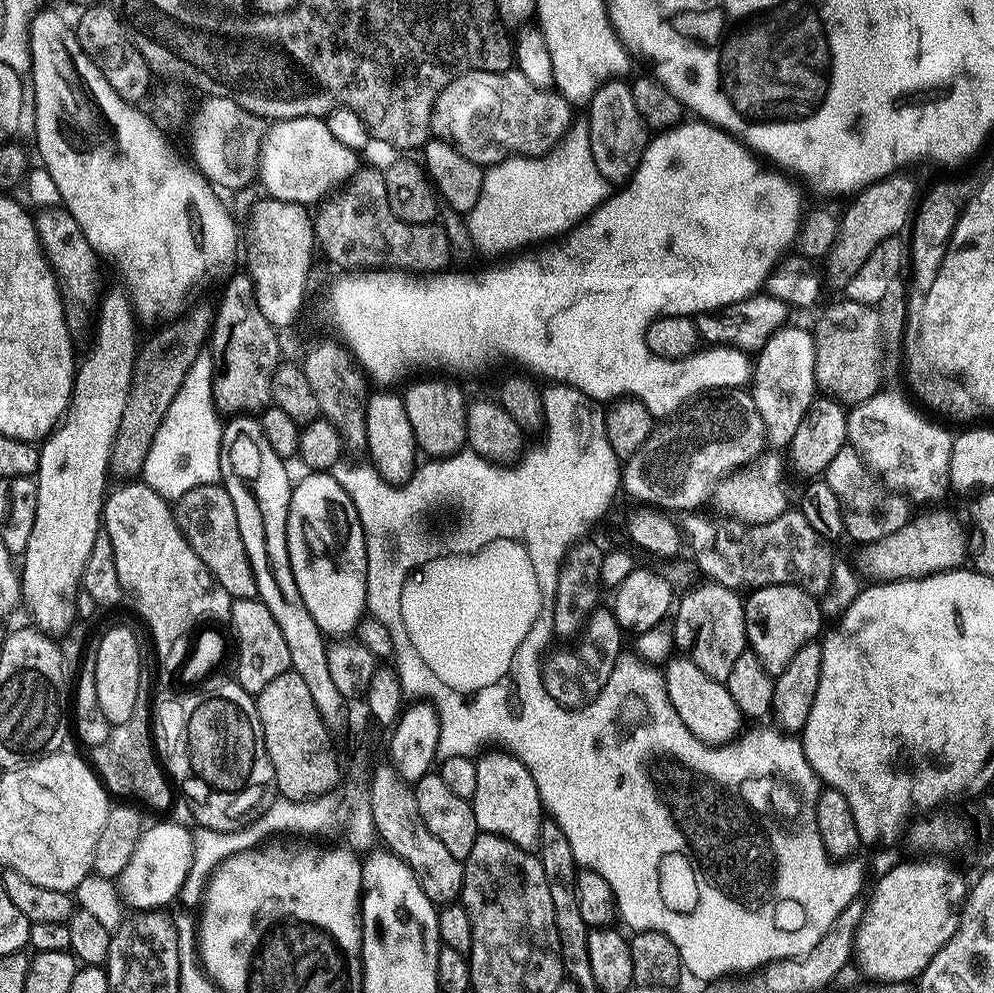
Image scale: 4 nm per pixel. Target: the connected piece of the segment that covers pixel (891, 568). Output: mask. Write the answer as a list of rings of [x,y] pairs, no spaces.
[[[928,512],[913,519],[902,530],[890,534],[875,545],[876,572],[881,581],[917,580],[919,576],[932,576],[935,572],[947,572],[965,563],[964,534],[959,526],[944,512]]]

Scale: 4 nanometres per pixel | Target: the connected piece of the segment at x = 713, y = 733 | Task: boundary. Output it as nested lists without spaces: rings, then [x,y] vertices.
[[[680,654],[677,657],[677,660],[669,659],[669,664],[662,668],[670,706],[674,706],[678,718],[682,718],[690,734],[708,744],[725,743],[739,731],[738,724],[742,722],[738,706],[734,706],[734,698],[730,698],[727,683],[710,678],[710,674],[702,674],[702,670],[698,670],[698,666],[694,666],[687,655]]]

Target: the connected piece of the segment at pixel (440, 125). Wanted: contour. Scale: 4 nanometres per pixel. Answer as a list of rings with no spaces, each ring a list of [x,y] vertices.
[[[517,70],[506,72],[464,72],[446,90],[438,94],[432,107],[430,128],[441,140],[447,140],[470,162],[481,166],[495,166],[513,158],[539,158],[552,151],[573,127],[573,105],[555,90],[531,85]]]

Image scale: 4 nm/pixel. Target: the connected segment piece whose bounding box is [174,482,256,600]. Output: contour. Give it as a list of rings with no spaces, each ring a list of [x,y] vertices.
[[[223,483],[199,484],[197,488],[190,489],[182,494],[180,500],[175,501],[174,511],[182,534],[188,539],[190,546],[196,549],[204,565],[216,575],[216,581],[235,599],[253,599],[256,596],[254,574],[246,558],[242,538],[238,534],[234,502],[230,502],[230,494],[226,494]]]

